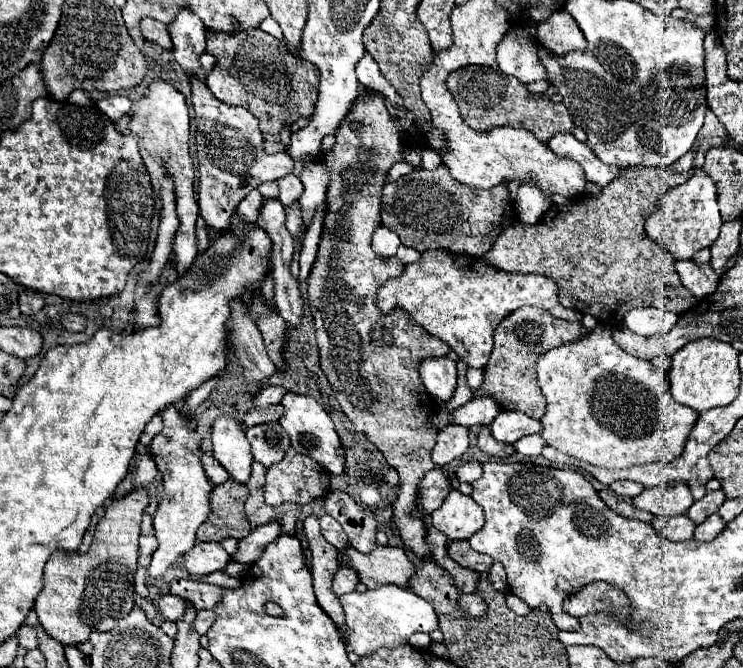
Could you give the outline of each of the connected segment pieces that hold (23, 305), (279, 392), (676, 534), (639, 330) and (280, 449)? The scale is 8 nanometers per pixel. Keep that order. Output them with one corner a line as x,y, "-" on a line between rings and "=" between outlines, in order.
26,291
26,293
20,293
18,303
20,303
20,311
24,315
32,315
44,307
44,295
36,293
36,291
=
266,385
264,389
260,389
256,393
256,397
252,399
252,405
254,407
270,407
270,405
276,405
276,403
282,401
284,393
286,391
282,387
278,387
278,385
=
676,515
676,517
654,517
652,527
670,541
684,541
692,537
696,525
686,515
=
646,307
646,309
632,309
624,317
624,325
634,331
636,335
658,335
658,333
668,333
674,323
678,321
678,315
666,309
658,307
=
278,421
262,423
246,429
246,439
252,447
254,461
262,463
264,467
272,467
280,463
286,449
290,447
290,437

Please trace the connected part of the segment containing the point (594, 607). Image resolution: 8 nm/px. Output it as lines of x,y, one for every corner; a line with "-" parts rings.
590,583
564,599
564,611
574,617
610,611
616,617
626,619
630,613
630,601
626,601
626,595
610,583

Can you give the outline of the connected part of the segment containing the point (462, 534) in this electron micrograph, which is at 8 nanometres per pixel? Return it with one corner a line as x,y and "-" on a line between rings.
452,489
444,503
432,513
432,525
448,539
470,539
482,529
484,511
470,495

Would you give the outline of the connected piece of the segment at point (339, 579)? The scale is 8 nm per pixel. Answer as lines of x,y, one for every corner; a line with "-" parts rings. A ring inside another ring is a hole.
342,565
342,567
336,571
334,579
332,579
332,591
334,591
338,597
342,597
344,593
354,591
358,583
360,583
360,581
358,581
358,575
354,573
354,569
348,569
348,567

